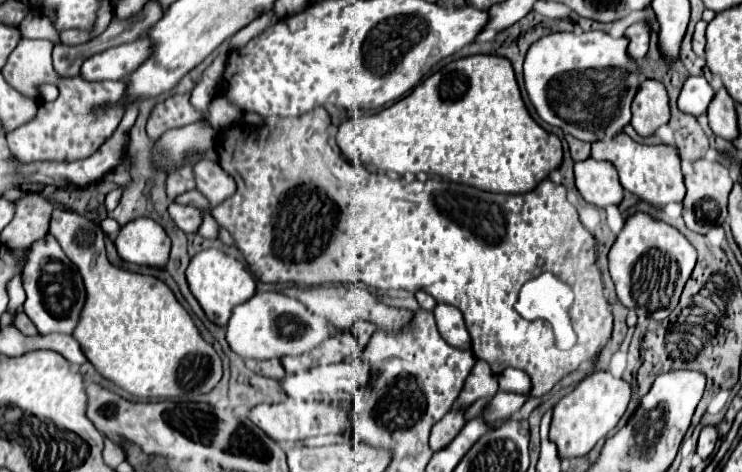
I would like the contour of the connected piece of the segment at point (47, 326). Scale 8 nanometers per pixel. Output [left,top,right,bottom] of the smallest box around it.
[23,235,85,335]

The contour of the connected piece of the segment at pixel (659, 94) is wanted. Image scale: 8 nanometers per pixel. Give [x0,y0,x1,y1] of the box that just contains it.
[631,79,669,137]

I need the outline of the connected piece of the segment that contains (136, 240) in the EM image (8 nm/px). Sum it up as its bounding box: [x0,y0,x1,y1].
[115,217,171,267]

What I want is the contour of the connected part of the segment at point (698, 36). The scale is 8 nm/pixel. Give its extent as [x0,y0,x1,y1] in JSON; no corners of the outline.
[693,21,707,57]

